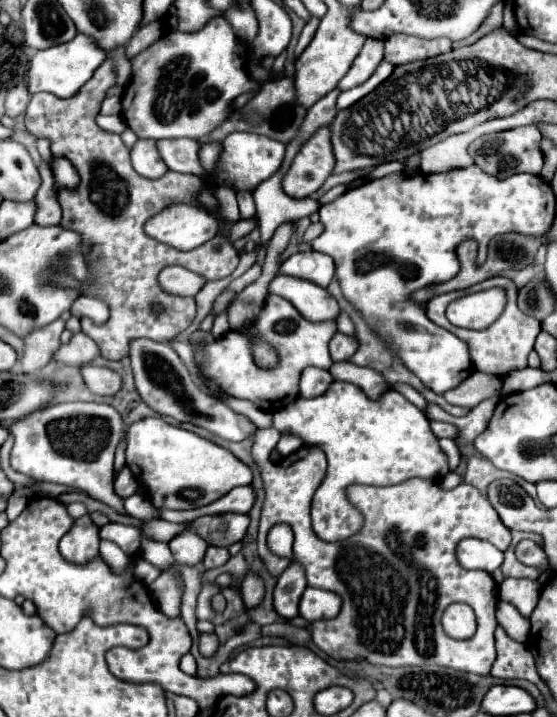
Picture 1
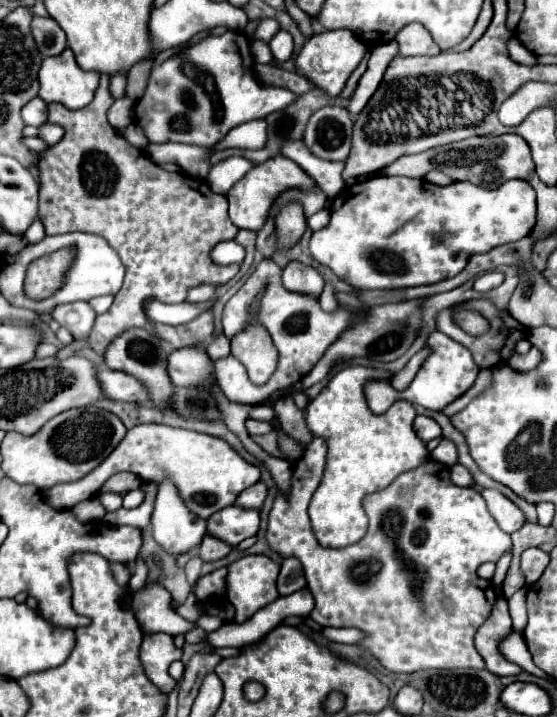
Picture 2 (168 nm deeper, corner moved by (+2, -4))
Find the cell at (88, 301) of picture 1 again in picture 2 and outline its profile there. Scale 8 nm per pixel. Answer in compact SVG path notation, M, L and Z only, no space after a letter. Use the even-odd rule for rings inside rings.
M98 296L98 298L92 298L88 304L92 306L92 310L96 312L96 314L104 314L104 312L108 312L108 308L112 306L112 296Z

